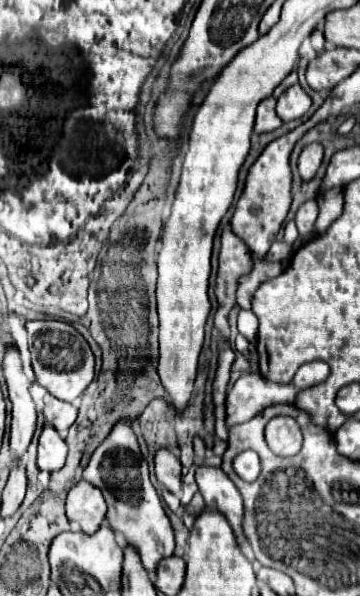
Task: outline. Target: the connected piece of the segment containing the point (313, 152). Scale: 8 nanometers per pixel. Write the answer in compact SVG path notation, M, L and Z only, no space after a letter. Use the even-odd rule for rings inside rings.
M311 143L303 149L301 157L299 157L299 173L303 177L303 181L311 181L323 161L323 147L319 143Z

